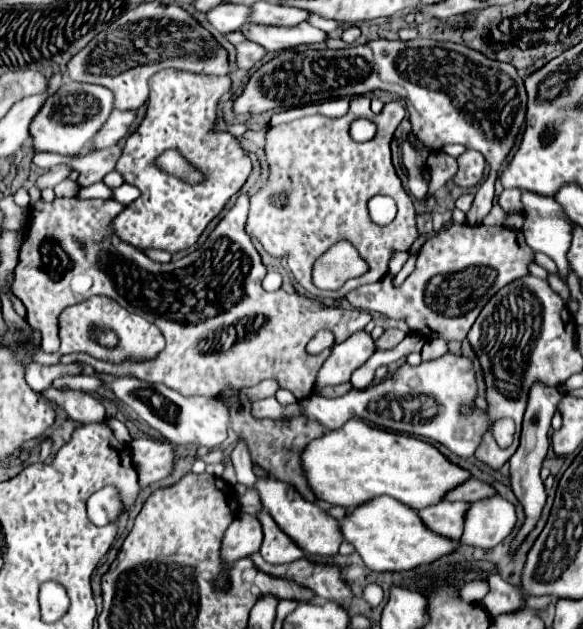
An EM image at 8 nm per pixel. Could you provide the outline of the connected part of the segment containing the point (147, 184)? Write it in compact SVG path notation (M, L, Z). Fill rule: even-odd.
M165 69L165 71L155 73L155 77L151 77L149 87L151 87L151 97L149 97L147 115L145 115L143 123L139 125L139 129L127 137L123 155L117 161L117 171L123 173L123 179L127 183L135 185L141 191L141 197L137 201L133 201L131 205L127 205L125 211L115 217L113 227L115 227L115 233L123 241L127 241L139 249L155 247L155 249L165 249L165 251L175 253L175 251L187 249L197 243L199 235L205 231L209 221L215 215L219 215L221 209L225 207L225 203L229 201L229 197L235 195L243 187L243 183L251 171L251 161L235 137L231 137L229 133L223 133L223 131L215 131L217 103L231 89L229 77L193 75L187 71ZM167 149L179 149L179 153L189 161L189 165L195 165L203 173L203 181L195 183L195 185L181 183L175 175L161 171L157 165L157 157L163 155Z

